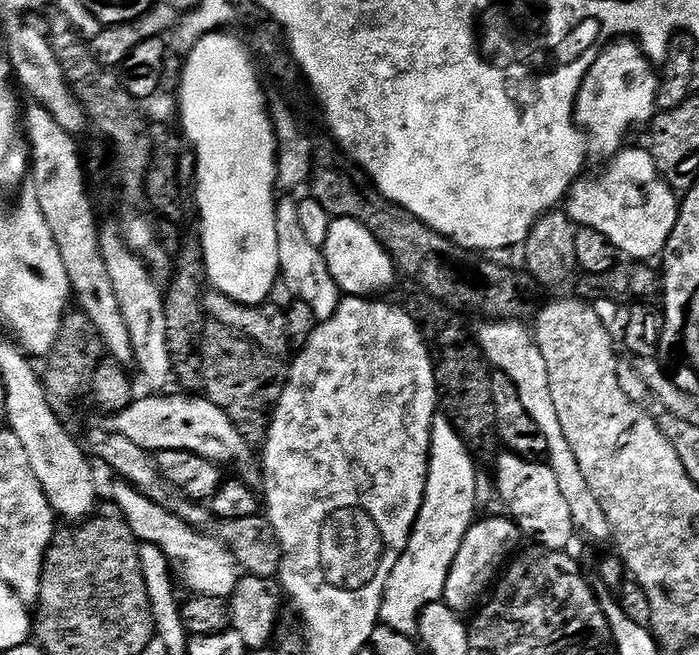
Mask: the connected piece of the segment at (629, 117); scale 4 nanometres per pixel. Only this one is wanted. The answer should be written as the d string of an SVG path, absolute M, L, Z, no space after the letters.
M609 43L590 66L576 99L576 123L586 133L589 149L605 158L614 157L625 147L632 124L647 125L653 119L659 88L657 69L639 43Z

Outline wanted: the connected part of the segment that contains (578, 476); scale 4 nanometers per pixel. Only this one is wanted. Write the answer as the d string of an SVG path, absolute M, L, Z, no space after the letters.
M493 319L484 322L478 332L478 343L484 351L484 358L497 373L509 376L518 390L518 398L530 410L530 418L538 422L542 434L546 434L548 451L546 463L554 470L558 478L558 486L562 495L566 497L566 503L570 506L570 514L574 518L577 529L585 532L592 540L612 540L612 527L598 502L594 498L594 490L590 490L585 476L582 474L582 466L578 466L578 458L574 458L574 450L570 448L570 442L566 442L566 433L562 430L562 422L558 418L558 409L554 406L554 394L550 392L550 374L546 370L546 358L542 358L542 350L536 344L536 338L531 327L528 328L520 320Z

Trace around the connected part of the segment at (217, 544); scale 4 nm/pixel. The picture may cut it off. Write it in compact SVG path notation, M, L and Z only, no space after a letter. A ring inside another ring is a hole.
M116 482L112 488L112 496L119 515L124 517L130 530L136 535L137 541L153 544L166 554L166 558L174 565L175 571L193 588L196 596L231 597L234 586L238 586L242 575L239 561L234 553L215 535L191 528L185 520L179 520L173 512L150 502L138 489L124 482ZM184 552L196 552L196 568L188 560L184 560Z

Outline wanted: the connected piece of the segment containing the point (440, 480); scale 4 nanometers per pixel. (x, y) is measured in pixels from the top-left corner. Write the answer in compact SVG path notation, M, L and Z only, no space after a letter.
M443 414L436 415L432 423L432 452L428 456L424 505L414 522L410 542L386 582L382 598L382 623L402 634L415 637L422 609L444 599L446 580L454 566L454 558L458 558L458 546L462 546L462 538L466 538L478 516L475 496L478 468L475 462L473 453L456 433L451 420Z

